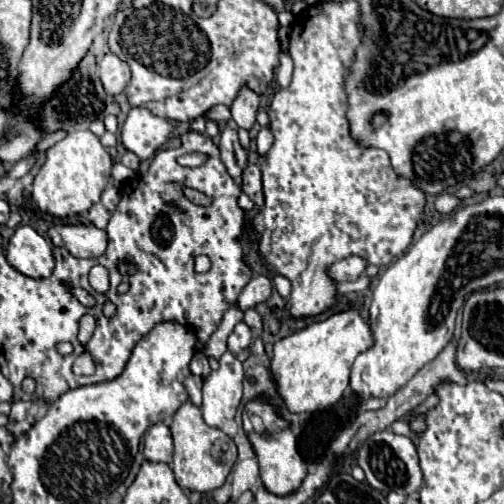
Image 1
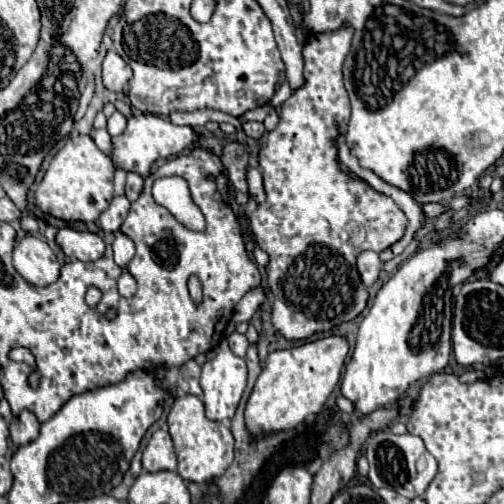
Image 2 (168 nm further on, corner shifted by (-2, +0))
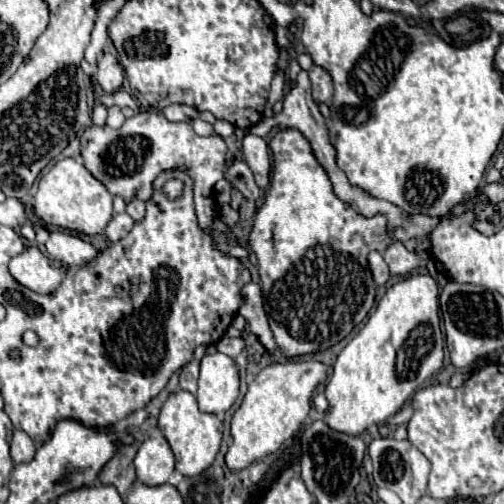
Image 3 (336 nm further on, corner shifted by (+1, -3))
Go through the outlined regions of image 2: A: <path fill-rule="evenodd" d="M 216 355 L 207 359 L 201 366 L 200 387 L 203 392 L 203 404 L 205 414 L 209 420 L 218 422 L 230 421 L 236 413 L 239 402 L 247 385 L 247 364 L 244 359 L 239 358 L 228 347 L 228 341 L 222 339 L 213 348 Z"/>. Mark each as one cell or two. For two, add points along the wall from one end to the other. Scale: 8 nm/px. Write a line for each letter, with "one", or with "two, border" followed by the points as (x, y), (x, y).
A: one

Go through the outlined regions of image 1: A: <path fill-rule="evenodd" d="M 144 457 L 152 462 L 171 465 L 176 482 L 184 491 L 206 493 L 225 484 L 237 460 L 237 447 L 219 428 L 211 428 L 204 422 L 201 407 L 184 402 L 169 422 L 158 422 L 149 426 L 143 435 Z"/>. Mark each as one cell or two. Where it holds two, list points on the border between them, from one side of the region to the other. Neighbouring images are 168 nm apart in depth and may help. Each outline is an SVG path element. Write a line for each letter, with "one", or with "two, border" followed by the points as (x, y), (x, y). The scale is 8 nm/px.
A: two, border (168, 422), (172, 439), (171, 464)

